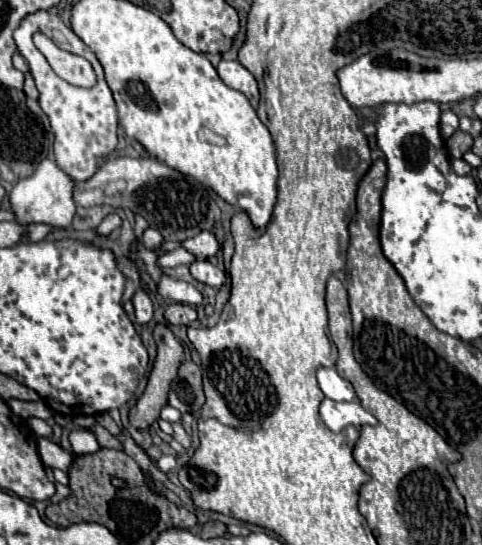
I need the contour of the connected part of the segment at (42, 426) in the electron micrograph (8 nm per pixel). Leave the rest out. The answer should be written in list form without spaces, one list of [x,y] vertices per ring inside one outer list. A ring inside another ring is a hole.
[[[30,418],[30,420],[28,420],[28,424],[30,424],[30,428],[34,430],[34,435],[36,437],[48,438],[52,433],[51,427],[45,420],[39,418]]]

